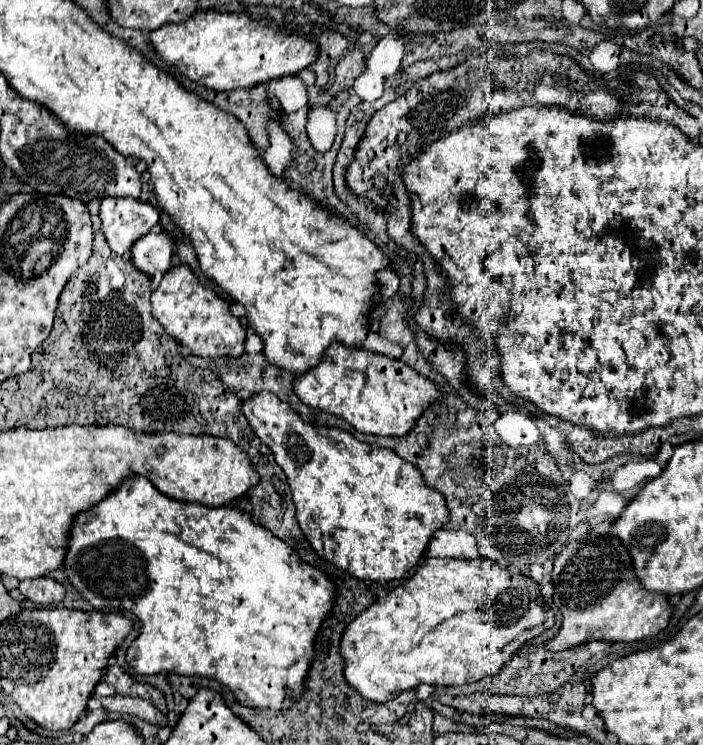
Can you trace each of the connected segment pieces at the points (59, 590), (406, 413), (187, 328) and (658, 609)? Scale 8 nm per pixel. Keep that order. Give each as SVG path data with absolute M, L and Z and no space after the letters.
M38 577L38 579L24 579L18 585L18 591L30 599L36 605L48 607L48 605L56 605L64 599L66 595L66 587L58 581L54 581L52 577Z
M342 343L330 347L322 363L310 373L296 377L294 391L304 405L348 421L358 433L382 437L408 435L420 415L444 397L444 391L434 381L416 373L406 363L368 349L342 347Z
M178 265L166 271L152 293L152 313L166 333L198 357L240 357L244 353L244 325L230 313L230 305L222 297L198 283L188 265Z
M590 531L584 537L578 537L576 541L570 541L560 555L554 559L552 569L552 583L554 583L554 605L564 615L560 633L546 643L550 651L564 651L572 649L576 645L588 643L588 641L638 641L650 635L656 635L664 631L672 617L672 605L666 595L652 593L642 587L634 573L634 563L630 557L630 551L624 547L624 543L616 535L598 535Z

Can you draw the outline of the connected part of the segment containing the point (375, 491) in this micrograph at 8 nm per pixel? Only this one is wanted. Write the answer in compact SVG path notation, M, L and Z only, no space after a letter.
M270 393L252 395L242 403L242 411L254 433L272 449L276 463L286 473L296 503L296 519L312 549L350 575L370 581L404 579L426 553L432 535L450 521L444 495L428 487L422 473L394 451L360 443L342 429L306 425L290 405Z

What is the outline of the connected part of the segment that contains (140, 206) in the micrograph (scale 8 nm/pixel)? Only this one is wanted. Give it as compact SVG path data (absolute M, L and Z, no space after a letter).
M106 197L100 207L102 231L116 255L128 253L134 241L150 233L150 229L158 223L158 217L160 213L150 203L130 197Z

